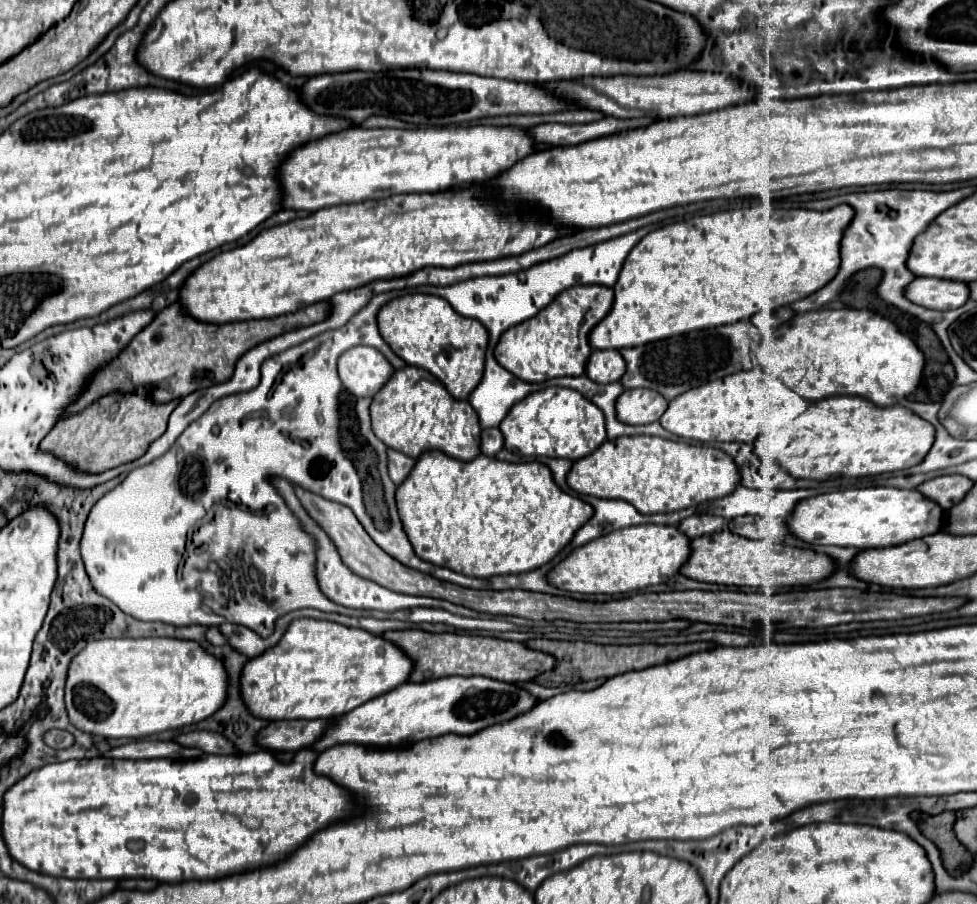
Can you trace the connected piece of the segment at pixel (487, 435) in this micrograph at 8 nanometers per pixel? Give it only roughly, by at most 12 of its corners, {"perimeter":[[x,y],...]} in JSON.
{"perimeter":[[497,427],[481,431],[481,453],[493,457],[503,447]]}

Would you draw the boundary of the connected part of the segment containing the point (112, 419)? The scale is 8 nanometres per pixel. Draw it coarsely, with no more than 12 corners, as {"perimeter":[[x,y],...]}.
{"perimeter":[[107,395],[39,443],[81,473],[143,457],[179,401]]}

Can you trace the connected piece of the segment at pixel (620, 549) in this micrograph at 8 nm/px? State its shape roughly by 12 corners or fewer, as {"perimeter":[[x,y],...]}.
{"perimeter":[[633,525],[573,549],[549,573],[583,595],[667,583],[689,557],[671,525]]}

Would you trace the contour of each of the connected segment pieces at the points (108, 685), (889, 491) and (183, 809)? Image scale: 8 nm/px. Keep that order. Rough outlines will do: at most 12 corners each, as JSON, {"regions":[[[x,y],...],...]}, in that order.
{"regions":[[[99,639],[69,721],[139,739],[213,715],[223,663],[195,641]],[[919,491],[803,499],[785,517],[811,545],[893,547],[941,529]],[[315,751],[95,757],[3,795],[11,859],[217,879],[357,813]]]}

